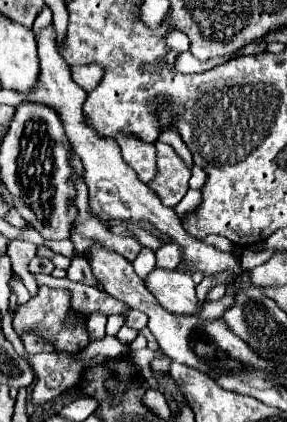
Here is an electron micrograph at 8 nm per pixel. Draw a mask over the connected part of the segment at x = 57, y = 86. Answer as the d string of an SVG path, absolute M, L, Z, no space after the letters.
M53 25L43 29L35 39L37 39L37 45L39 45L41 79L39 79L39 85L35 85L35 89L29 93L29 101L45 105L61 117L63 127L65 127L65 135L69 137L69 143L71 143L73 151L83 161L85 183L89 187L89 203L91 203L93 213L109 215L113 219L129 219L129 221L149 223L155 231L161 233L161 237L159 237L161 243L169 241L169 243L179 245L181 263L187 265L191 269L191 273L201 271L201 273L205 273L205 277L213 277L215 273L231 273L233 279L229 283L223 283L223 285L233 287L243 273L239 261L231 253L221 253L215 247L211 247L207 243L201 243L199 239L191 237L183 229L177 213L171 207L165 207L159 201L159 197L155 195L155 191L149 185L145 185L143 181L139 181L135 171L131 171L131 167L123 161L123 157L119 153L119 145L111 137L103 137L91 127L91 123L87 121L87 117L83 113L83 101L87 99L87 93L83 93L83 89L79 89L79 85L73 81L69 65L59 55L57 45L55 45Z

